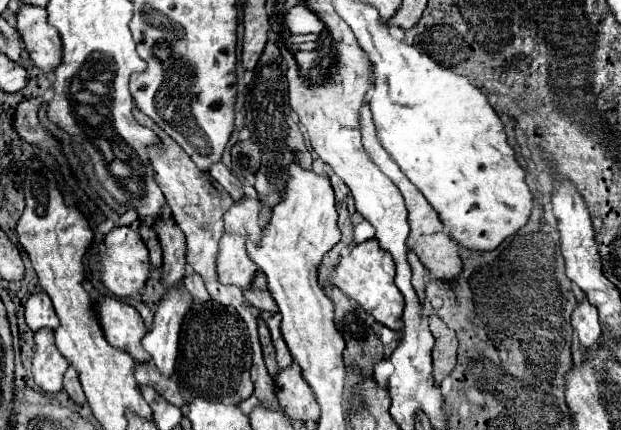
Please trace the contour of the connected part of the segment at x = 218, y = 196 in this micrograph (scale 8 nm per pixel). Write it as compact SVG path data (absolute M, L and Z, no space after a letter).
M136 107L134 108L135 118L141 122L143 126L151 128L159 138L161 144L157 150L149 150L151 154L151 164L155 168L155 176L157 182L165 194L165 200L171 208L171 216L175 220L175 224L181 228L181 232L187 238L187 264L201 274L207 292L211 294L213 300L221 302L223 306L233 306L239 316L247 322L249 328L249 336L251 336L251 346L253 346L253 366L251 366L251 380L255 384L255 396L259 398L263 408L273 408L275 406L275 394L271 390L273 386L273 378L269 376L265 362L263 362L263 354L261 354L261 344L257 338L257 322L255 322L255 310L245 302L243 292L237 286L223 286L217 278L217 270L215 270L215 258L217 258L217 246L219 240L223 238L223 214L225 210L233 204L233 198L227 194L227 190L223 190L223 186L219 186L219 182L215 182L211 178L211 174L199 170L195 166L195 162L185 154L185 150L167 134L163 134L163 130L159 126L155 126L155 122L151 122L151 118L147 118L145 114L141 114Z

